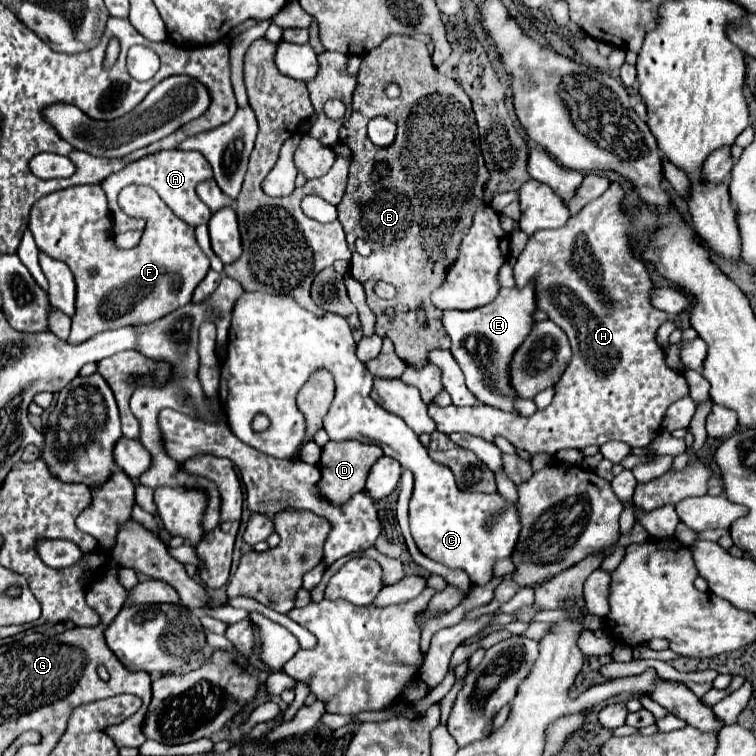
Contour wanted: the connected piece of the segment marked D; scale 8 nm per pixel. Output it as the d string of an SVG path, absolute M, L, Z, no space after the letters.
M328 441L326 447L322 449L322 459L320 459L320 471L322 471L322 479L318 483L320 495L324 495L326 499L330 499L336 505L348 501L354 493L360 493L364 489L368 471L380 457L382 457L380 447L372 445L372 443L360 443L360 441L336 443L336 441Z

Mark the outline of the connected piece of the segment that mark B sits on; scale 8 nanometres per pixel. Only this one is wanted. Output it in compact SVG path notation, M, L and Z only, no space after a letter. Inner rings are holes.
M396 35L396 37L386 39L380 47L372 49L368 55L364 55L360 73L358 73L358 87L352 97L352 107L354 107L352 117L340 129L340 141L350 145L350 149L352 149L352 163L350 163L348 187L346 187L346 193L350 193L352 199L350 199L350 203L340 201L336 205L338 221L344 225L348 247L352 251L350 275L356 281L360 281L366 289L368 307L376 315L376 335L388 337L394 343L398 357L408 367L426 367L430 363L428 361L430 351L450 349L450 339L442 325L442 311L432 305L430 293L436 287L444 285L444 275L458 255L458 247L472 225L472 217L474 217L476 209L484 203L484 185L488 181L488 169L484 165L484 157L480 151L478 125L474 119L472 103L470 103L470 97L464 93L464 89L456 81L452 81L436 71L436 67L432 65L430 53L422 41L418 41L414 37L398 37ZM390 81L396 81L402 89L398 99L388 99L384 95L384 87ZM376 115L392 117L394 123L398 125L396 139L388 147L374 145L366 135L366 125ZM380 161L388 163L390 177L374 181L372 169ZM358 237L364 239L366 243L370 243L370 247L372 247L370 257L362 257L356 253L354 241ZM376 281L392 283L398 291L396 299L386 301L386 299L376 297L376 293L374 293ZM418 305L422 305L426 309L426 315L428 315L426 327L420 327L416 321ZM386 307L394 307L396 315L392 319L384 315Z

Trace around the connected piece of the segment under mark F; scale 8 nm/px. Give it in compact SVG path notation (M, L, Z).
M76 185L74 189L68 187L42 197L40 201L34 203L30 211L28 229L32 231L40 251L50 255L52 259L64 261L74 273L78 293L76 293L76 313L72 317L72 333L68 337L68 343L84 343L100 331L108 331L124 325L152 323L168 315L170 311L188 305L194 289L210 269L208 257L202 253L202 249L196 243L194 227L188 227L188 223L184 223L168 207L164 207L162 199L158 199L158 229L154 227L146 229L138 245L120 251L114 244L112 215L100 185Z

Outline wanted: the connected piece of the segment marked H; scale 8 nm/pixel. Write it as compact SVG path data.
M612 183L612 185L608 187L608 191L604 191L604 195L600 195L598 199L594 199L592 203L588 203L588 207L584 207L578 215L572 215L564 227L552 229L552 231L536 231L536 235L530 235L530 237L528 237L528 243L526 243L526 247L524 247L524 251L522 251L522 253L518 255L518 259L516 259L516 265L514 265L514 279L516 279L516 285L518 285L518 287L524 287L530 279L534 279L534 283L536 283L538 309L542 309L544 313L548 313L548 317L550 317L556 325L560 325L560 327L564 329L564 333L568 335L570 345L572 345L572 353L574 353L574 355L572 355L572 361L570 361L570 365L566 367L562 379L556 383L556 395L554 395L552 403L550 403L546 409L536 411L532 417L520 417L520 415L514 417L512 413L506 413L506 411L500 411L500 409L494 409L494 407L488 407L488 405L474 405L474 407L456 407L456 405L450 405L450 407L440 407L440 405L436 405L434 401L430 401L430 403L428 403L428 415L436 421L438 431L444 431L444 433L470 433L470 435L482 437L482 439L486 439L486 441L492 441L494 435L502 435L502 437L506 437L514 447L524 449L524 451L528 451L530 455L540 453L540 451L542 451L542 453L554 455L554 453L558 453L560 449L568 449L568 447L584 449L584 447L588 447L588 445L604 445L606 441L612 441L612 439L624 441L624 443L628 443L630 447L646 447L646 445L650 445L650 443L656 439L656 435L658 435L658 431L660 431L660 427L662 427L662 419L664 419L666 409L668 409L674 401L678 401L680 397L686 397L686 395L688 395L688 383L686 383L686 379L684 379L682 373L672 371L672 369L664 363L662 349L660 349L660 345L656 343L656 329L668 319L668 315L666 315L664 311L652 307L652 303L650 303L650 295L652 295L652 291L654 291L654 283L652 283L652 279L650 279L650 275L648 275L648 269L646 269L644 261L638 259L638 257L634 255L634 251L632 251L630 237L628 237L628 233L630 233L630 229L632 229L632 219L630 219L630 215L622 209L624 197L626 197L624 185L622 185L622 183Z

